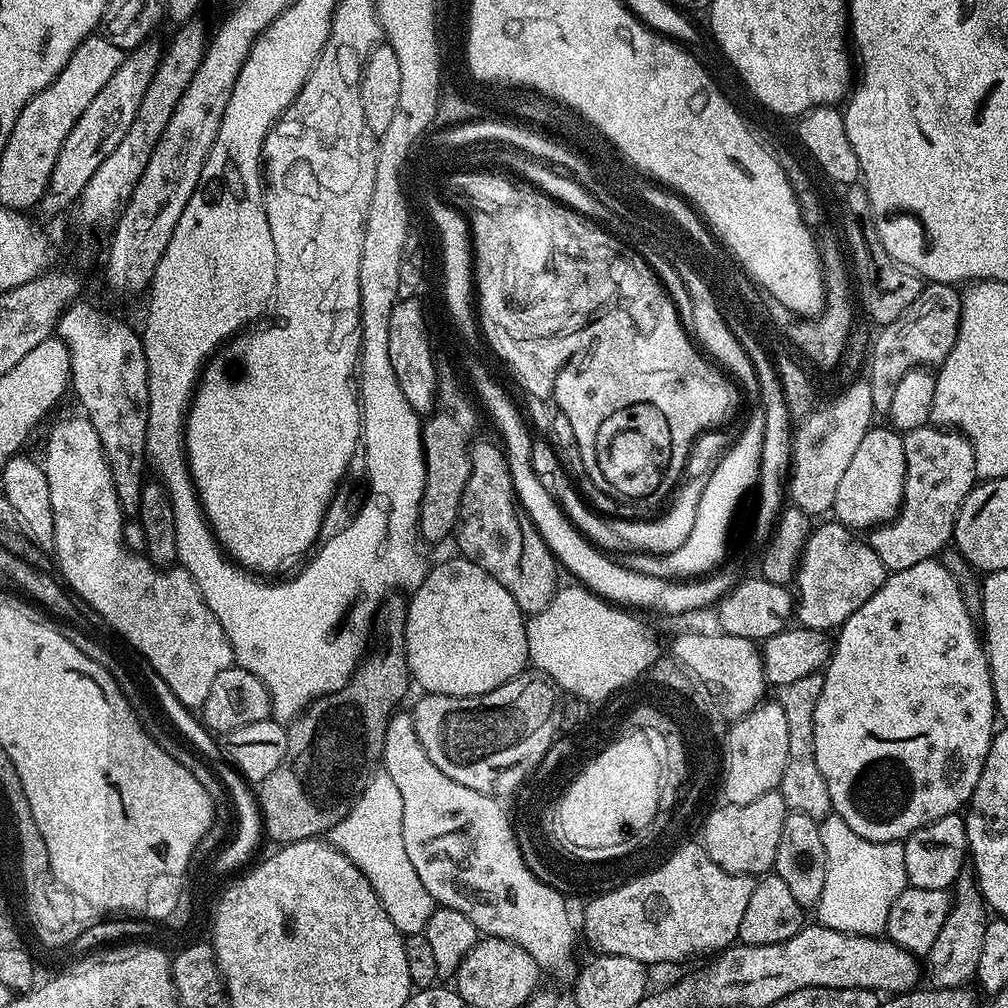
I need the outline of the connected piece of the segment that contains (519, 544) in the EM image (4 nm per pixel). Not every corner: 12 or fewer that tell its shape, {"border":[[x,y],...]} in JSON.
{"border":[[471,445],[454,541],[523,612],[558,561],[521,506],[505,449]]}

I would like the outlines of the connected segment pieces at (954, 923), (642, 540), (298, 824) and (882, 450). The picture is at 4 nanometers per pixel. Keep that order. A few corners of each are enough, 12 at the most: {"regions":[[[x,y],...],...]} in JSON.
{"regions":[[[975,875],[952,908],[926,957],[935,987],[975,981],[990,912]],[[547,439],[532,469],[573,526],[612,556],[660,548],[656,518],[626,520],[590,507]],[[408,600],[380,605],[356,673],[287,725],[258,784],[273,845],[331,833],[410,685]],[[869,428],[834,493],[849,530],[896,516],[904,497],[904,436]]]}

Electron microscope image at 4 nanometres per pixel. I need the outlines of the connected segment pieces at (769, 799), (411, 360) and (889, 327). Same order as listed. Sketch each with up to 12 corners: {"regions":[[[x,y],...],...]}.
{"regions":[[[779,790],[721,803],[710,858],[730,874],[773,871],[790,809]],[[419,299],[390,310],[390,363],[416,412],[436,406],[434,346]],[[925,283],[883,325],[866,379],[876,412],[911,368],[939,366],[960,336],[962,296]]]}

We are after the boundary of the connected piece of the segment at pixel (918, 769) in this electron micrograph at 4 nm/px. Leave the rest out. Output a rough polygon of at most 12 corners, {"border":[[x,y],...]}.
{"border":[[891,573],[814,706],[833,813],[959,813],[998,724],[957,573]]}

